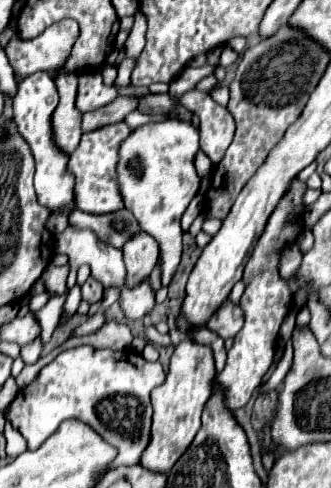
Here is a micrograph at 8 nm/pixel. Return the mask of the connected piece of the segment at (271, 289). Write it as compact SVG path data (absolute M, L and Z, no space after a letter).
M295 180L291 190L283 196L283 200L279 202L279 206L275 208L275 212L271 214L265 232L261 234L247 266L245 266L245 274L243 280L247 284L245 294L241 298L241 308L245 312L245 324L241 328L241 332L235 336L235 344L231 350L227 350L227 364L223 368L223 372L215 378L217 386L223 388L223 402L225 406L235 412L237 408L243 408L249 398L253 396L253 390L261 386L263 382L263 374L267 374L267 370L273 364L273 354L275 354L275 338L279 332L279 326L283 322L283 318L287 316L289 308L291 308L291 292L287 282L283 282L283 278L277 272L277 264L279 264L279 256L281 256L281 248L289 242L295 240L301 232L301 220L293 220L291 224L285 224L291 208L295 204L301 204L301 196L305 192L305 184Z

